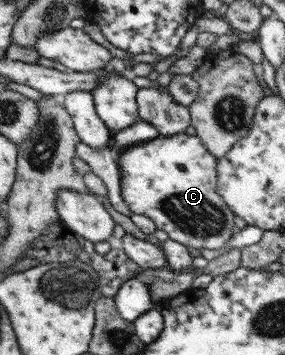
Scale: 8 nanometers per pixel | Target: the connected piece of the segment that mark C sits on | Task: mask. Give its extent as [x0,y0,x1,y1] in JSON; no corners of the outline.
[120,133,233,250]

